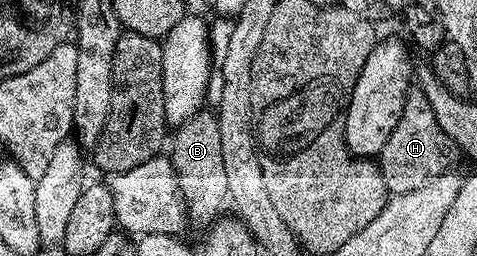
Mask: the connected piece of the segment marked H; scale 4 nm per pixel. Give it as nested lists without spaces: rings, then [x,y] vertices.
[[[410,86],[399,125],[395,125],[391,137],[387,137],[387,145],[383,145],[379,156],[383,181],[390,196],[411,193],[427,185],[427,181],[431,181],[436,175],[450,170],[449,151],[451,152],[450,141],[443,129],[439,129],[439,121],[435,121],[435,113],[431,113],[427,97],[420,87]]]

